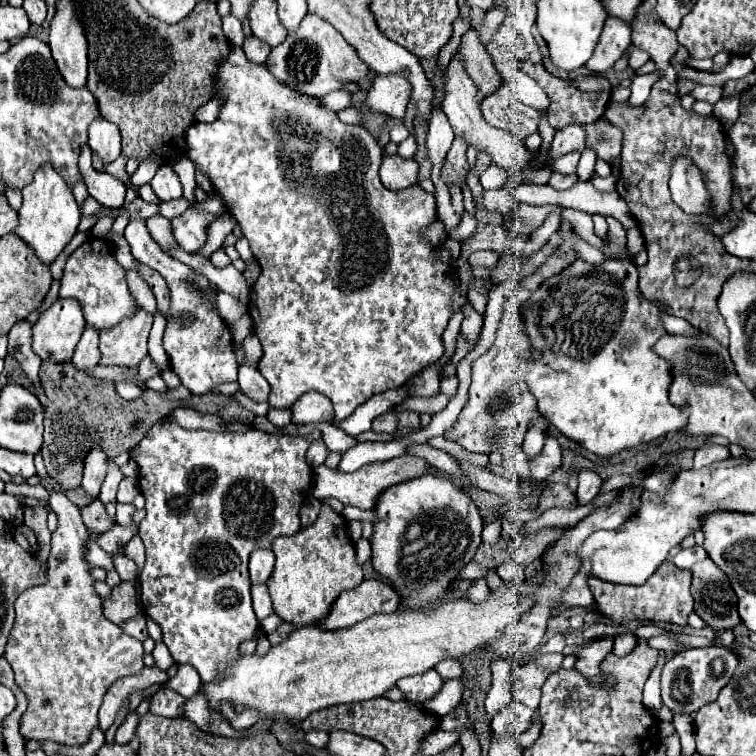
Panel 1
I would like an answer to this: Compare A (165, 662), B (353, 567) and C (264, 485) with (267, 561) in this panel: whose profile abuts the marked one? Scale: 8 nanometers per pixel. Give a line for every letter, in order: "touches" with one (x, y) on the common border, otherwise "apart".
A: apart
B: touches (273, 566)
C: touches (248, 559)

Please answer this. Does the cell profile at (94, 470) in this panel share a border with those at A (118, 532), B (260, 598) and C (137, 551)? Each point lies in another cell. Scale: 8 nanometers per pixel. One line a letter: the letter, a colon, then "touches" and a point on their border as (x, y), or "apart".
A: apart
B: apart
C: apart

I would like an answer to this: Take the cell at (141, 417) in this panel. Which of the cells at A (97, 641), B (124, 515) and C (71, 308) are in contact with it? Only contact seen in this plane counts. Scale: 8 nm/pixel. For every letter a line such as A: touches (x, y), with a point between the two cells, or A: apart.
A: touches (59, 488)
B: apart
C: touches (56, 362)

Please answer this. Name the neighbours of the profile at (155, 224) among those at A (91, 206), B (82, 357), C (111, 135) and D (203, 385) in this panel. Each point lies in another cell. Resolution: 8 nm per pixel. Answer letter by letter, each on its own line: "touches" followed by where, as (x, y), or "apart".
A: apart
B: apart
C: apart
D: touches (152, 238)

